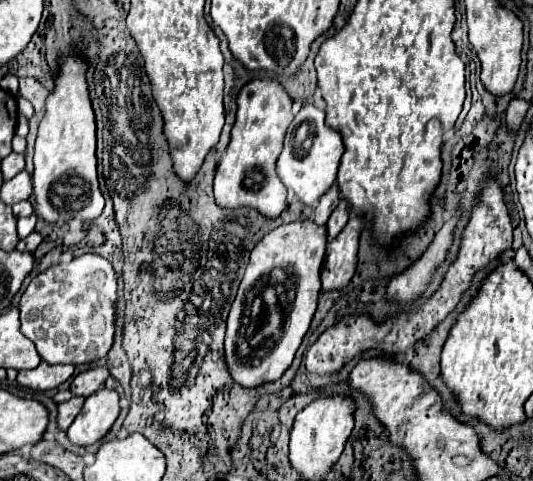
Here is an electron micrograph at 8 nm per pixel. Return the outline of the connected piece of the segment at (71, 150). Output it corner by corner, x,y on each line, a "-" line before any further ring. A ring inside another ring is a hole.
76,54
60,58
60,74
56,78
56,88
50,92
46,100
46,114
40,122
38,128
38,138
36,138
36,152
34,152
34,212
26,218
18,218
18,234
20,238
26,238
28,234
34,232
36,220
44,220
48,224
58,224
58,222
68,222
72,218
78,218
82,222
92,222
96,220
102,210
104,210
104,196
98,188
98,176
96,176
96,122
94,122
94,110
88,98
88,84
84,78
86,72
86,62
78,58

